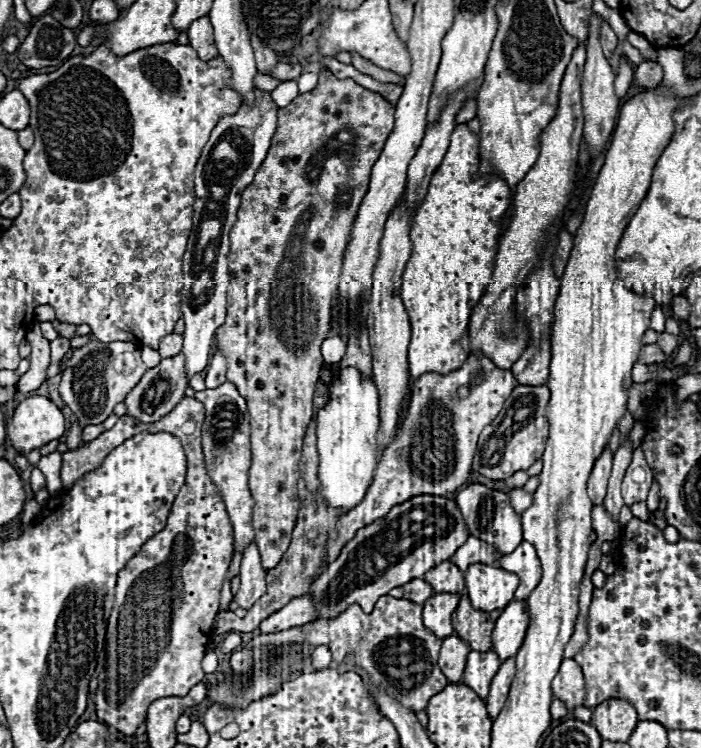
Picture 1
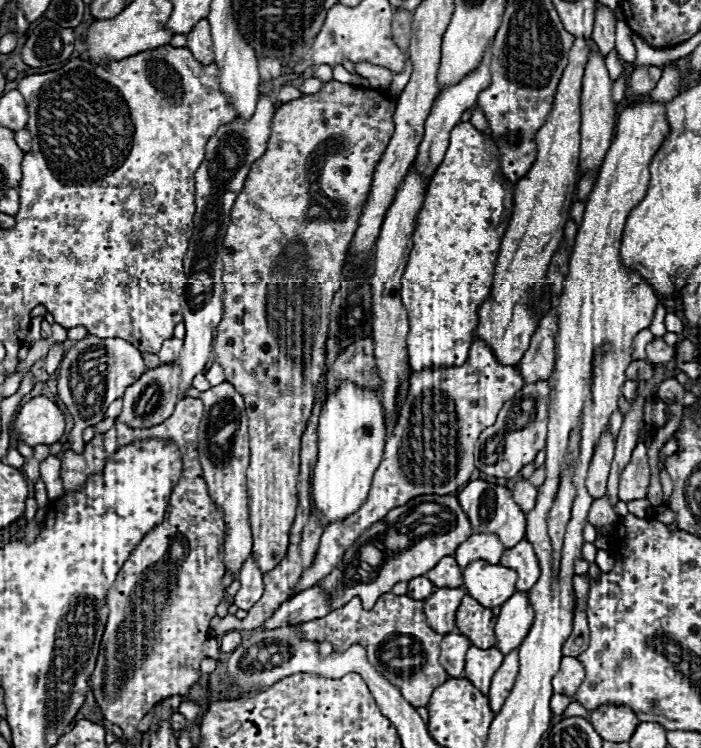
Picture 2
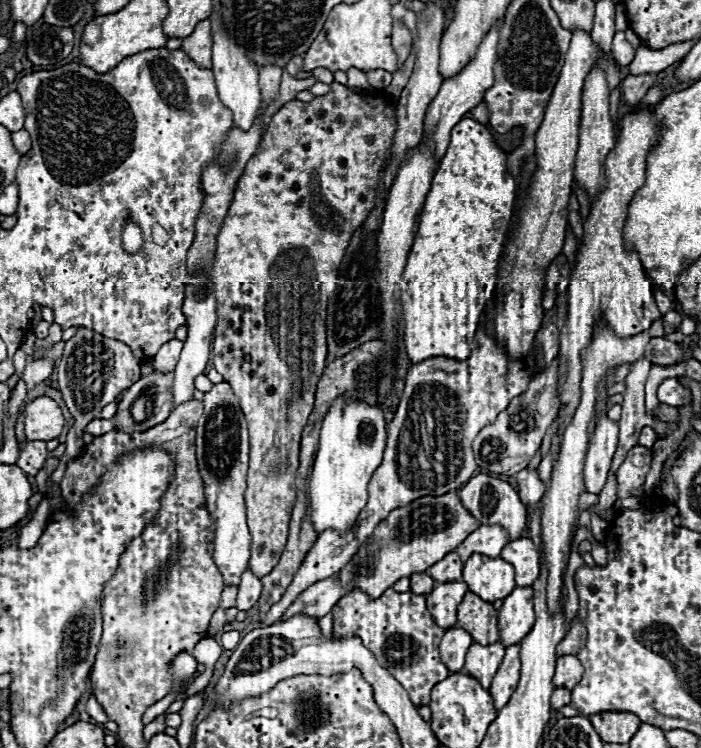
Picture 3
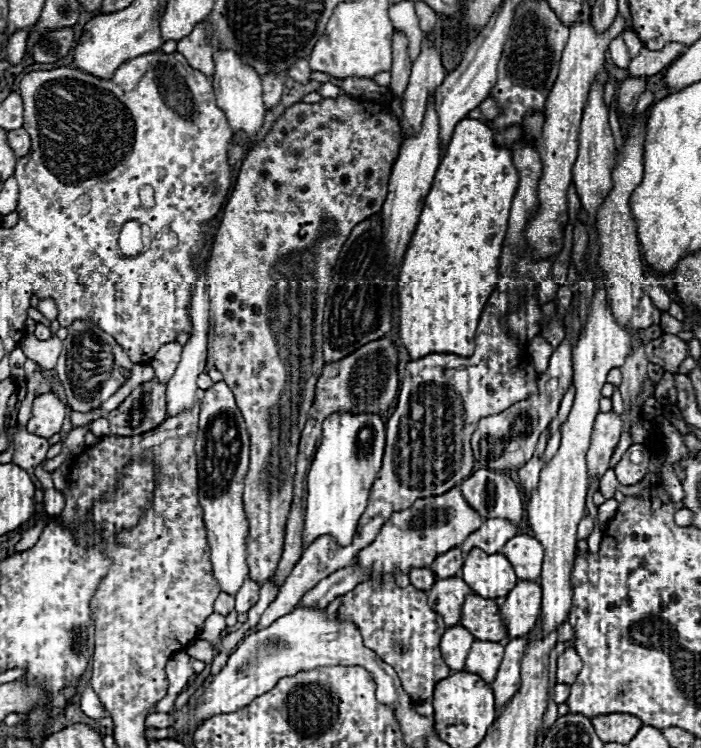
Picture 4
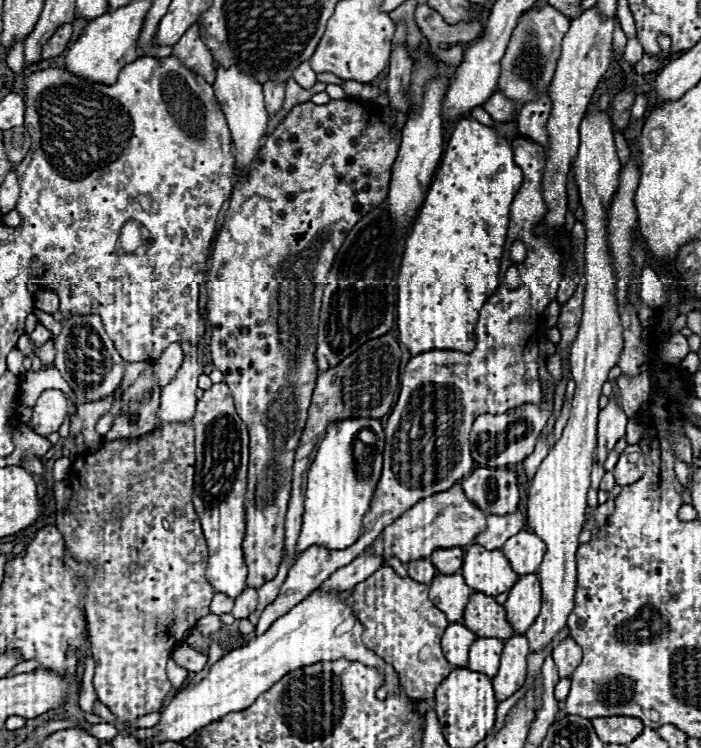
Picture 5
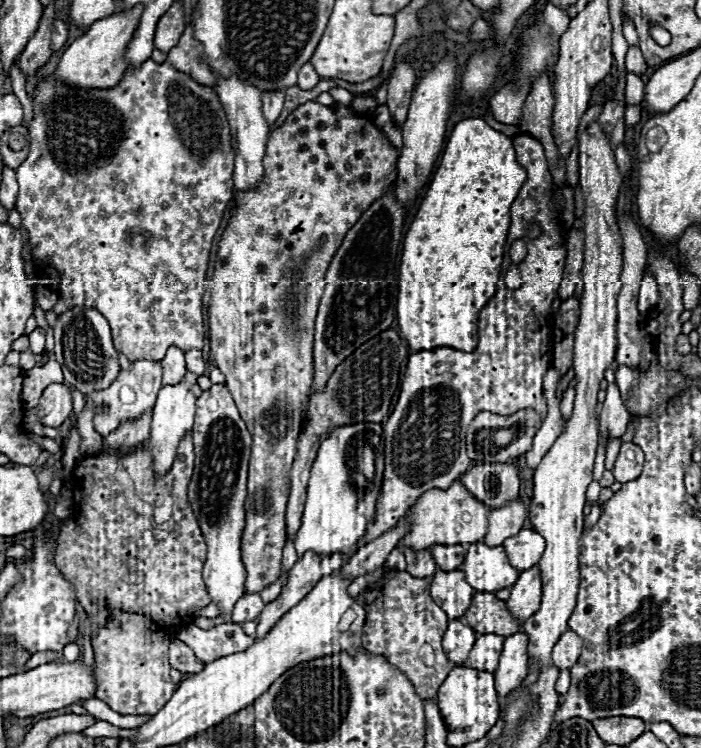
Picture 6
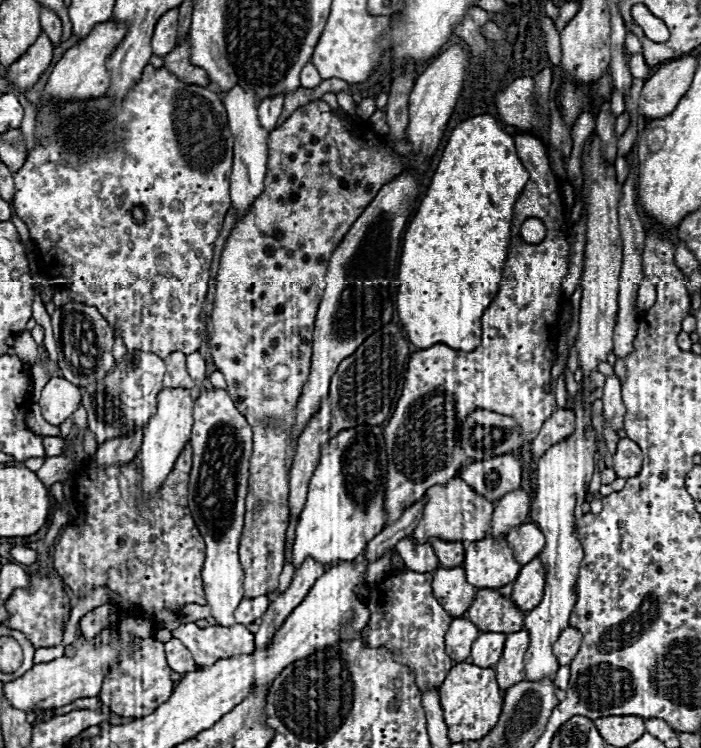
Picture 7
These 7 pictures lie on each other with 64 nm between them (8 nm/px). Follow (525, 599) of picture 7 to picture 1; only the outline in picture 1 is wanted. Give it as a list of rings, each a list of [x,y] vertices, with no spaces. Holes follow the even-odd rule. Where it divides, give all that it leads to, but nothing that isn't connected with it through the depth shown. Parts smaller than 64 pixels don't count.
[[[512,600],[502,610],[492,632],[492,650],[500,656],[500,660],[506,660],[518,652],[520,644],[524,642],[528,624],[530,612],[526,600]]]

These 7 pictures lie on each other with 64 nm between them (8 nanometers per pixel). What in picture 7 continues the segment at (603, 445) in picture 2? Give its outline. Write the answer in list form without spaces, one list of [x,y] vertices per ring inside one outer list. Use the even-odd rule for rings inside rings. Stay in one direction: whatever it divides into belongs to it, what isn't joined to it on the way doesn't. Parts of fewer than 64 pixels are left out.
[[[616,374],[606,376],[606,384],[602,388],[602,402],[604,402],[604,416],[612,424],[614,430],[622,428],[624,422],[624,404],[620,394],[620,380]]]

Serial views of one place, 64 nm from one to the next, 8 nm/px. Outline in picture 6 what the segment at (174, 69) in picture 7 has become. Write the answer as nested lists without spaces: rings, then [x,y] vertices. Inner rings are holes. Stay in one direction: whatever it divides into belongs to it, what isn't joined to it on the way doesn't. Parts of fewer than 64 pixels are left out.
[[[188,26],[180,38],[180,42],[168,52],[166,62],[172,64],[178,72],[188,74],[192,80],[196,80],[198,84],[204,86],[214,86],[216,76],[210,72],[210,68],[206,64],[202,64],[198,60],[200,56],[200,44],[196,44],[194,36],[192,36],[192,26]]]

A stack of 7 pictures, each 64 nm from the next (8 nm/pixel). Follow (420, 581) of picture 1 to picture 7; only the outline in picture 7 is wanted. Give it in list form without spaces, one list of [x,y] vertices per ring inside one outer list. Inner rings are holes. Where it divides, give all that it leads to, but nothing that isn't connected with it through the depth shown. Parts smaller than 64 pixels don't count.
[[[406,536],[396,544],[396,552],[400,554],[408,570],[424,574],[438,568],[438,556],[430,546],[430,542],[418,544],[412,536]]]

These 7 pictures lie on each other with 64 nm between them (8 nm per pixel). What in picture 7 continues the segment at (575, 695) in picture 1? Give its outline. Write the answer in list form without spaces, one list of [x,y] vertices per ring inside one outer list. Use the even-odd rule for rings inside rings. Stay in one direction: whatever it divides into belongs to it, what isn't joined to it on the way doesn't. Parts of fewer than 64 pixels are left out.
[[[568,626],[562,630],[562,636],[554,642],[554,656],[558,658],[560,664],[570,664],[580,644],[582,644],[582,632],[574,626]]]

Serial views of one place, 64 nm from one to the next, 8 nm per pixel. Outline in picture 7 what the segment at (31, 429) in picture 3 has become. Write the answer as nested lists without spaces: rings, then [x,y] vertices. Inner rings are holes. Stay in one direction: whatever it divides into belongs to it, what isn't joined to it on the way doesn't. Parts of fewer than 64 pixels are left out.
[[[58,376],[58,378],[50,378],[48,384],[44,386],[38,406],[48,424],[60,426],[64,420],[68,420],[74,414],[74,410],[80,404],[80,398],[82,398],[82,388]]]

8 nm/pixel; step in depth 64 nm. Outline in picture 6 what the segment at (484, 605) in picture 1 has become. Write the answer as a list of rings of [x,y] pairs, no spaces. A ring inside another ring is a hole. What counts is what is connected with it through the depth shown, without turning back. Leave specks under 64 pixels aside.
[[[474,542],[466,546],[466,558],[462,562],[466,582],[478,592],[498,592],[512,586],[518,580],[518,570],[508,562],[504,546],[488,546]]]

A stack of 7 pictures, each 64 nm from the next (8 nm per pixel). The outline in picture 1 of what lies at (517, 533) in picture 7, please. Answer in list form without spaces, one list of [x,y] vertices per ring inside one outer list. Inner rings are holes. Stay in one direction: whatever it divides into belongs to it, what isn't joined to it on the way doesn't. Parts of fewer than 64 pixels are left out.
[[[522,542],[512,554],[506,554],[500,558],[500,568],[518,574],[520,584],[516,588],[516,600],[526,600],[532,592],[532,588],[536,588],[538,584],[538,576],[540,576],[540,562],[536,556],[536,550],[532,544]]]

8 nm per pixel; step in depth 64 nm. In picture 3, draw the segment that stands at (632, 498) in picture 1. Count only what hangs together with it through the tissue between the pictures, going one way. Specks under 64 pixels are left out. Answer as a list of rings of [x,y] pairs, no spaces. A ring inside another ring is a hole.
[[[626,458],[622,462],[622,466],[618,468],[618,472],[616,472],[616,478],[618,478],[618,496],[626,498],[626,496],[630,496],[630,492],[634,488],[640,488],[644,484],[644,478],[646,478],[648,470],[650,470],[650,464],[644,464],[644,466],[638,468],[638,466],[634,466],[630,462],[630,458]]]

